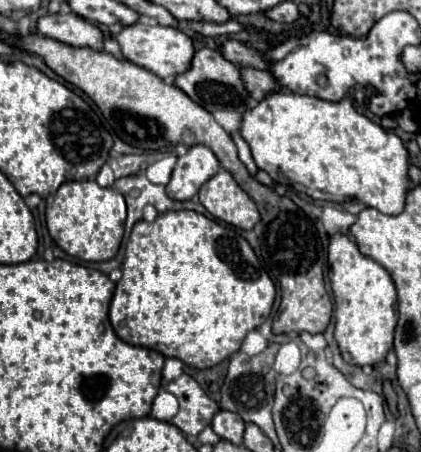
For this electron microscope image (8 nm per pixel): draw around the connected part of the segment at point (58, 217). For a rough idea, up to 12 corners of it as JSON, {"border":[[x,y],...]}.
{"border":[[66,181],[46,207],[60,249],[108,261],[126,203],[96,181]]}

